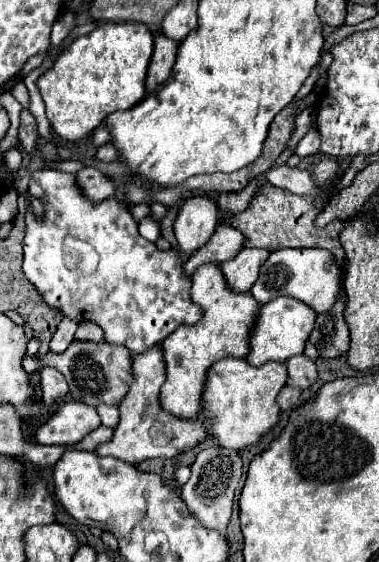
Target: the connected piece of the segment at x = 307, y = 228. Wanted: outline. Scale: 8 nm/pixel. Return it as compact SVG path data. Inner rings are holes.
M267 183L258 194L254 195L251 205L243 213L224 214L221 220L225 224L237 227L245 235L247 239L245 247L263 247L269 251L277 251L285 247L321 247L331 251L337 263L343 263L345 251L339 243L339 233L341 233L341 227L345 227L345 221L333 221L325 229L317 229L315 227L317 213L319 209L309 199L301 195L293 195L285 189L279 189Z

